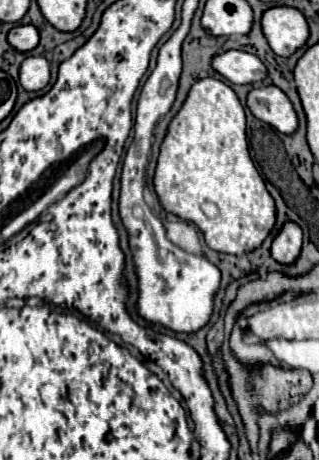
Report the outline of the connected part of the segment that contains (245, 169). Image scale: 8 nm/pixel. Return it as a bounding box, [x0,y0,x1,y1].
[153,77,275,253]

